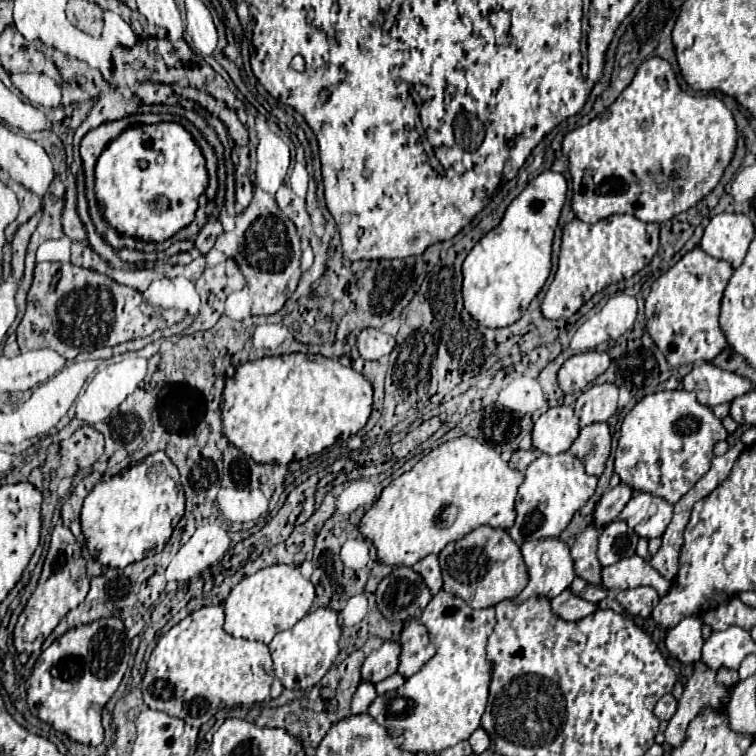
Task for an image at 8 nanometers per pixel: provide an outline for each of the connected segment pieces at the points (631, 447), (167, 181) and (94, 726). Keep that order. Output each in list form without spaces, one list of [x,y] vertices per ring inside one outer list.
[[[684,389],[652,393],[624,417],[614,471],[634,491],[648,491],[674,505],[708,473],[714,445],[726,437],[722,421],[710,407],[698,403],[694,393]]]
[[[156,123],[156,125],[134,125],[128,127],[96,161],[96,199],[106,221],[122,235],[160,243],[176,235],[180,229],[194,221],[198,209],[198,197],[208,187],[206,159],[192,139],[192,135],[178,123]]]
[[[100,619],[64,633],[36,661],[28,679],[28,707],[40,721],[66,733],[72,741],[100,745],[104,727],[100,713],[116,693],[130,659],[130,641],[120,619]]]

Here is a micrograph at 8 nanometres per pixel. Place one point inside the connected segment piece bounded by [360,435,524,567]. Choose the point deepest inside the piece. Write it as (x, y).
(463, 482)

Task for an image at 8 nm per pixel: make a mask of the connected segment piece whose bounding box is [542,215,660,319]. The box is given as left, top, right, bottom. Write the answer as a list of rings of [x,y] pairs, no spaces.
[[[612,215],[596,225],[582,223],[580,219],[566,223],[558,271],[542,301],[542,315],[546,319],[568,319],[610,283],[618,283],[642,271],[658,251],[658,237],[658,223],[644,223],[632,215]]]

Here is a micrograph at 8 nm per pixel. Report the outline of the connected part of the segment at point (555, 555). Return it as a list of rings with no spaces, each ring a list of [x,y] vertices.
[[[560,537],[528,539],[520,545],[520,549],[522,549],[528,573],[530,573],[530,581],[528,581],[526,589],[516,597],[516,601],[524,601],[534,595],[546,595],[552,599],[570,587],[570,583],[576,577],[576,571],[574,571],[574,561],[570,557],[570,547],[566,541],[562,541]]]

